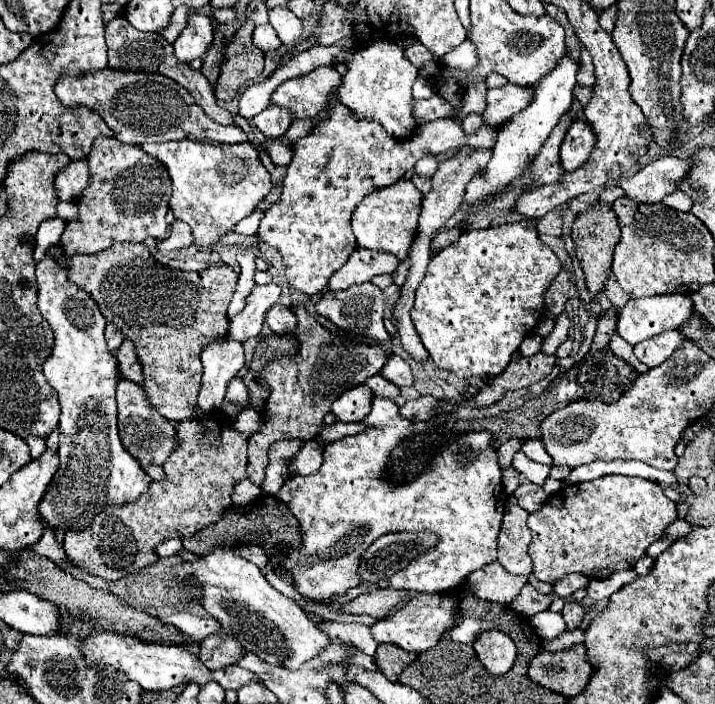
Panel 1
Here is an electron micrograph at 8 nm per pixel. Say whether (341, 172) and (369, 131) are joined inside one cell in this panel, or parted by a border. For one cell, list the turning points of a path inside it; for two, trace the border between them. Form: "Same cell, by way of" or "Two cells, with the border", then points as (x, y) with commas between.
Same cell, by way of (340, 149)

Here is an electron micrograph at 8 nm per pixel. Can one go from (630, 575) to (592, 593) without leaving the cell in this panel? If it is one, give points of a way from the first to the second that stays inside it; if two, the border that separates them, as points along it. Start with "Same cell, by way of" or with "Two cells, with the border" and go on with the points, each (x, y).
Same cell, by way of (616, 582), (597, 596)

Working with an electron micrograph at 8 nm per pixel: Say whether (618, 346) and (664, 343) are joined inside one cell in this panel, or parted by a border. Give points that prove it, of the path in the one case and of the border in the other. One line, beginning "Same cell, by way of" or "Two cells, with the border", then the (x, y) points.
Two cells, with the border (634, 347), (635, 356), (643, 364), (646, 364), (650, 369)

